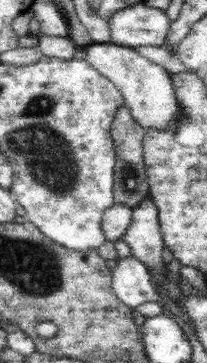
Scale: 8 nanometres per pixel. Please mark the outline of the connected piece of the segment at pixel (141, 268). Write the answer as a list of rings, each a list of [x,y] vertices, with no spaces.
[[[118,257],[116,261],[111,269],[111,282],[122,303],[133,309],[146,302],[163,305],[163,298],[150,282],[150,272],[144,264],[134,257]]]

